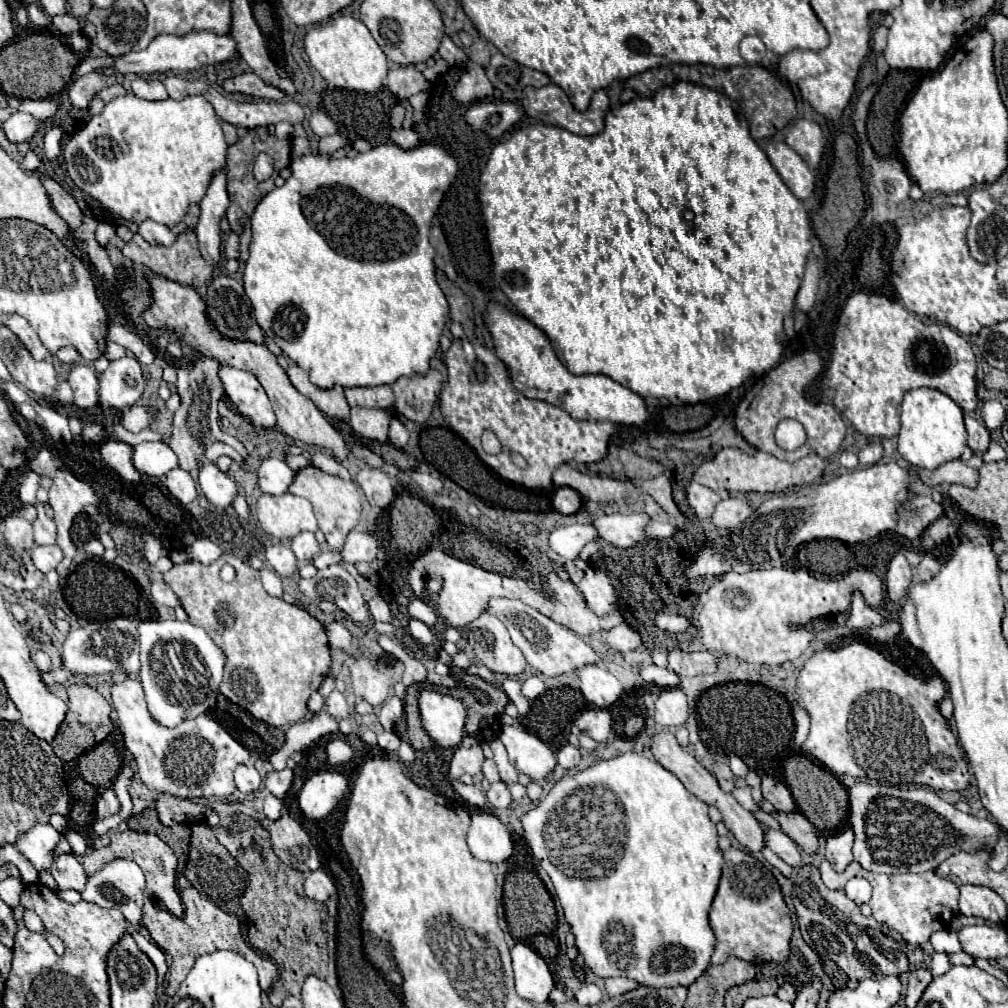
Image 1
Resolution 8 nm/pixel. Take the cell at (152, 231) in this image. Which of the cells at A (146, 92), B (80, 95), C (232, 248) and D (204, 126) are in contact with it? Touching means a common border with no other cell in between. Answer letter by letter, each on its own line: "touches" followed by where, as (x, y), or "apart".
A: apart
B: apart
C: apart
D: touches (154, 221)

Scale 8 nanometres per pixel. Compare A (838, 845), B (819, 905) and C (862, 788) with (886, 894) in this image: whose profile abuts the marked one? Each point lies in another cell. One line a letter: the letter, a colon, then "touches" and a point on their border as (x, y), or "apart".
A: apart
B: touches (894, 932)
C: touches (900, 872)

